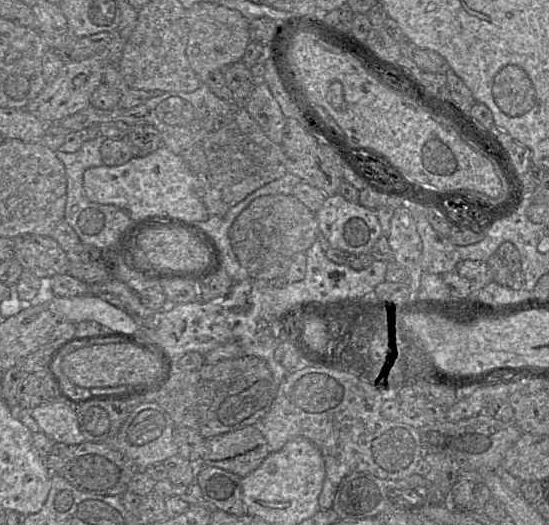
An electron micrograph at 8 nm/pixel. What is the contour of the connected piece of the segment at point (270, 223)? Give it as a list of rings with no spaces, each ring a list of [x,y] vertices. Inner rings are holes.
[[[263,195],[254,199],[235,219],[229,238],[240,265],[247,271],[250,279],[270,281],[284,277],[292,258],[299,252],[306,252],[319,235],[315,213],[310,211],[293,195]]]

